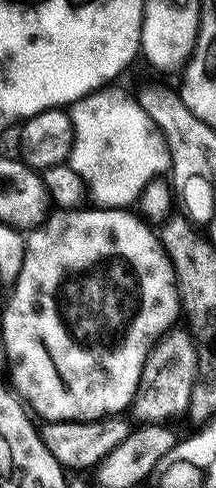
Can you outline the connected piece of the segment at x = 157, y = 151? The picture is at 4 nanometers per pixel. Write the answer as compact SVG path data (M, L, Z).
M103 88L93 90L69 107L68 113L74 125L74 143L68 159L68 165L76 172L79 183L84 187L88 198L98 208L117 210L130 208L141 199L148 183L161 179L171 169L169 150L165 138L148 112L138 100L130 99L122 90Z

